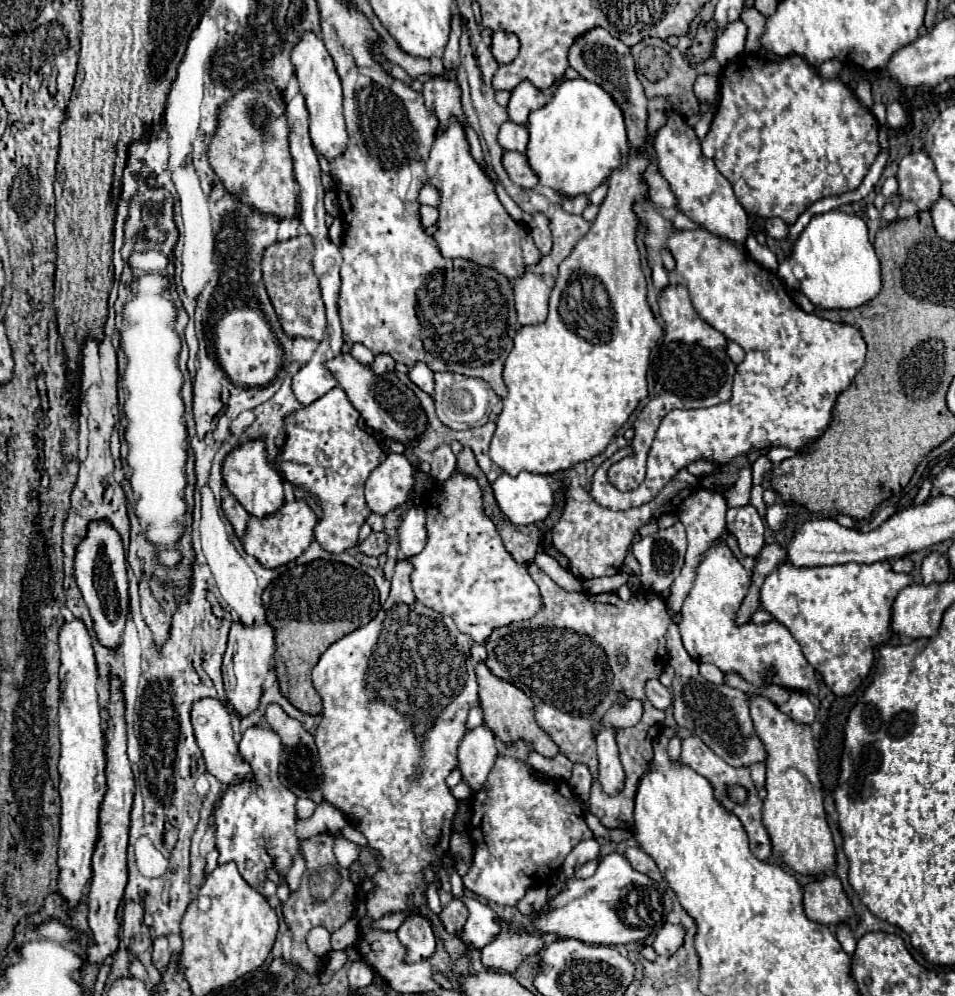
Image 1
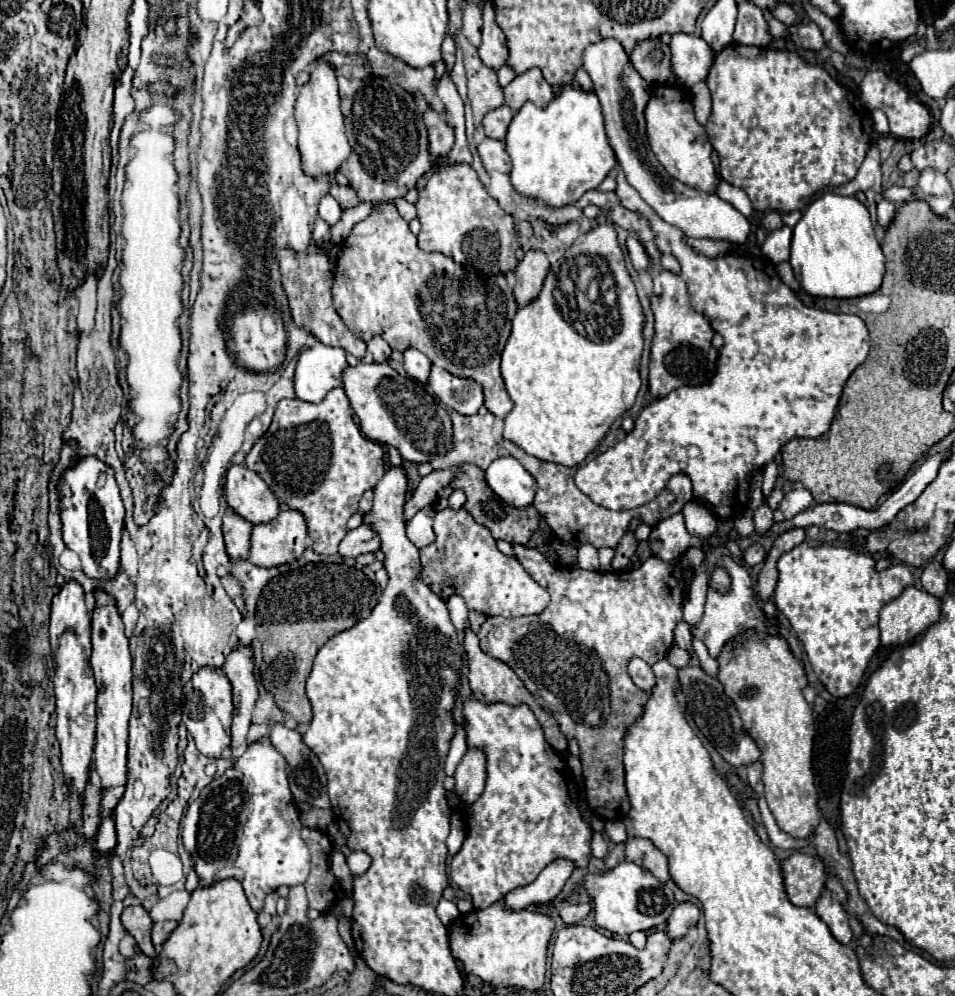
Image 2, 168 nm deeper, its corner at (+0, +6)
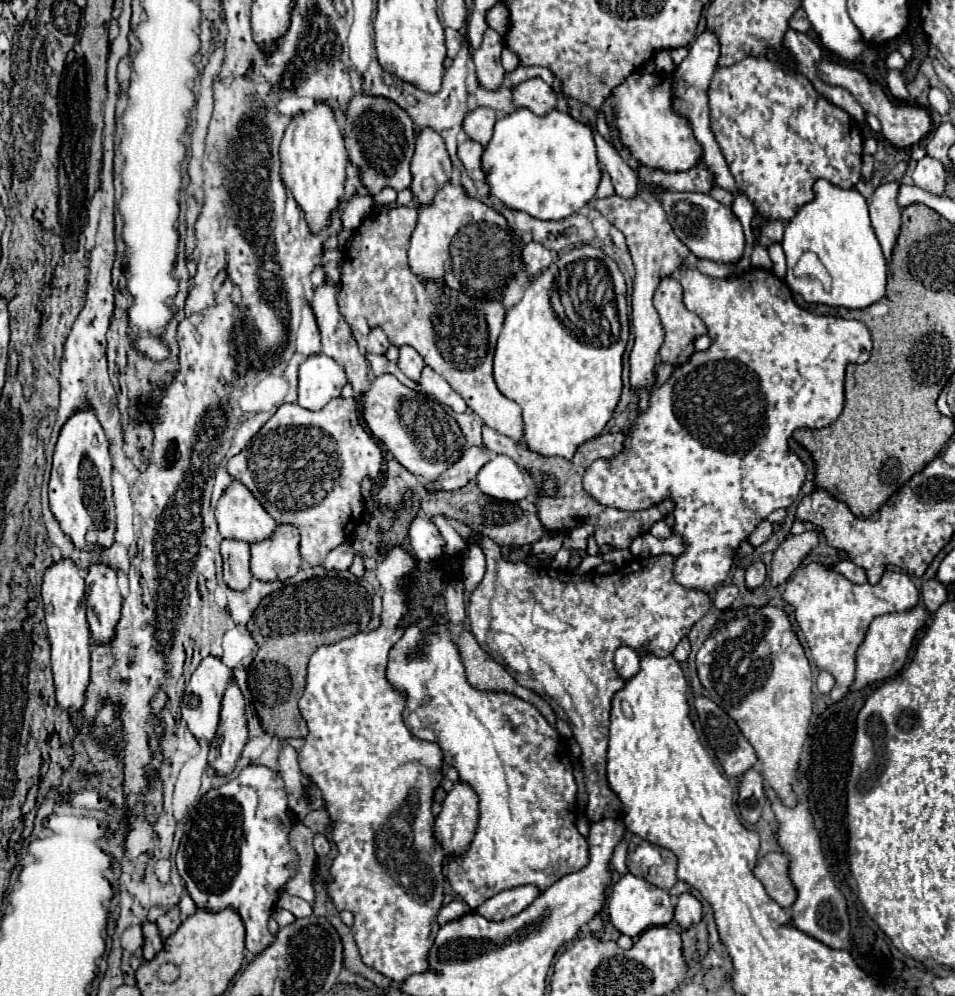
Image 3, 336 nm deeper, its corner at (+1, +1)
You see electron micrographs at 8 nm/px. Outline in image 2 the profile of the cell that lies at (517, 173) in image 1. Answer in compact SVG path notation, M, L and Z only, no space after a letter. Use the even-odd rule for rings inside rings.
M485 139L483 143L479 143L479 155L483 159L485 169L491 171L499 171L509 175L511 173L511 161L509 155L505 151L505 143L497 141L497 139Z

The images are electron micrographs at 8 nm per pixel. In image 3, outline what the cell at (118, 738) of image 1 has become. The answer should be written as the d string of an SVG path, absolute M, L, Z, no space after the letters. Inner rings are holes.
M102 562L92 564L86 574L86 606L88 606L88 624L98 644L106 644L114 636L114 626L120 618L120 604L122 596L116 584L116 570Z

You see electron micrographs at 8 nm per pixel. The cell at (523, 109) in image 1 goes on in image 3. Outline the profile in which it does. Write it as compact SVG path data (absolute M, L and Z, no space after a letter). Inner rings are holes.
M530 78L518 84L512 94L514 94L514 104L518 108L528 108L536 116L548 114L558 104L556 92L542 78Z

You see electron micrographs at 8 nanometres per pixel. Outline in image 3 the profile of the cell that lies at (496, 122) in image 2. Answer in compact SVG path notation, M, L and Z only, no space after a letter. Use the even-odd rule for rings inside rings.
M476 108L476 110L470 110L464 120L462 120L462 128L464 132L480 142L482 146L488 144L488 138L492 138L492 126L496 122L496 114L488 108Z

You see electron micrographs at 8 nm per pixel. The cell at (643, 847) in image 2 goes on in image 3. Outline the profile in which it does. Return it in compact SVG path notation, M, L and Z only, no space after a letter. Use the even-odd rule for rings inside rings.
M662 848L662 858L664 858L664 864L658 868L658 872L656 872L656 876L652 878L650 884L660 886L664 890L670 890L678 880L676 878L676 856L670 850Z

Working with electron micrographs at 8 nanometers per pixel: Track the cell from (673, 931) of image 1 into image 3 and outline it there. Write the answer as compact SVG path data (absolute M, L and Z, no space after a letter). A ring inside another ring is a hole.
M684 892L678 896L676 902L676 912L674 912L674 920L682 926L682 928L690 928L694 924L698 924L702 918L702 904L698 898L694 898L690 892Z

